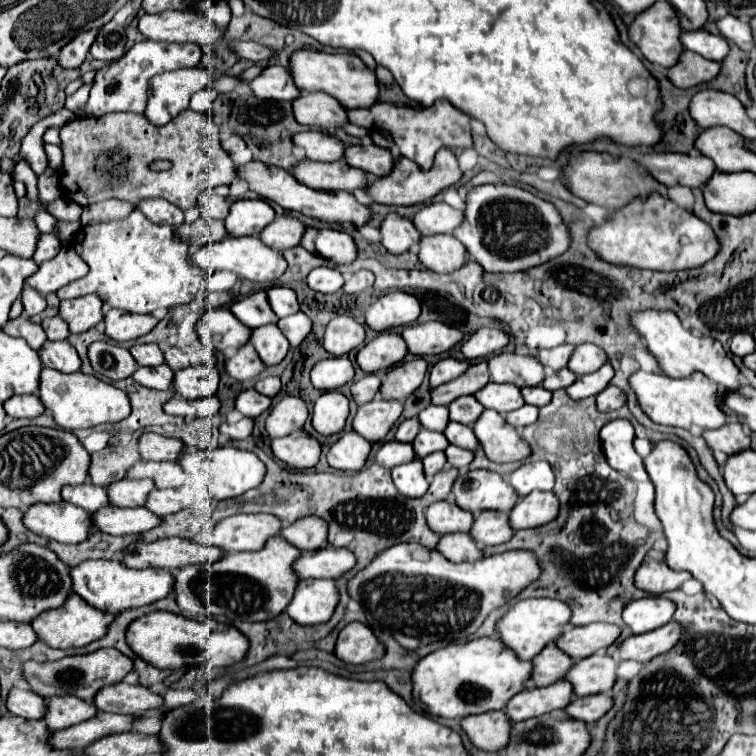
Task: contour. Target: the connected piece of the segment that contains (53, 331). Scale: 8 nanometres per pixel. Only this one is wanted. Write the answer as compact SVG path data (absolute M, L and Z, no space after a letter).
M60 316L44 318L44 320L42 320L42 328L44 328L48 340L66 340L68 334L70 334L68 324L66 324Z

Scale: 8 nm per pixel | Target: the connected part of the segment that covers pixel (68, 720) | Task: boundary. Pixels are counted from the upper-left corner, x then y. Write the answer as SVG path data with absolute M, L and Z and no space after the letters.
M64 694L64 696L46 698L46 712L42 720L48 724L50 730L60 730L84 722L94 714L96 708L90 702L84 702L72 694Z

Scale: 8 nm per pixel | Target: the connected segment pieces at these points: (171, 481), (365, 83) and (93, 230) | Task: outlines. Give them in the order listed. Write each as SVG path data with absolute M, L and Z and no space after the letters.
M140 460L128 470L128 478L152 478L156 488L178 488L186 474L178 462L146 462Z
M296 50L288 60L288 70L292 72L292 78L296 86L304 90L320 90L330 96L334 96L346 110L352 108L368 108L378 98L378 80L372 70L364 66L364 62L350 52L344 54L328 54L328 52L316 52L316 50Z
M134 210L120 222L82 226L74 236L72 248L90 266L90 272L84 278L60 288L56 292L60 300L98 294L110 308L150 314L156 308L186 304L198 290L206 290L208 272L190 262L188 244L180 242L170 226L152 224L140 210Z

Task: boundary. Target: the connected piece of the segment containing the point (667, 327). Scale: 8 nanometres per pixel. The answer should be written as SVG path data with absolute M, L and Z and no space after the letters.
M640 310L640 312L632 312L630 314L630 322L634 326L634 330L642 336L642 340L646 342L650 354L656 358L656 362L660 364L662 372L670 378L686 378L692 372L702 372L706 378L714 380L716 384L724 386L726 390L736 390L740 386L738 382L738 368L734 366L734 362L726 356L726 350L722 348L722 344L718 340L712 338L698 338L694 336L690 330L686 330L680 324L680 318L672 312L672 310Z

